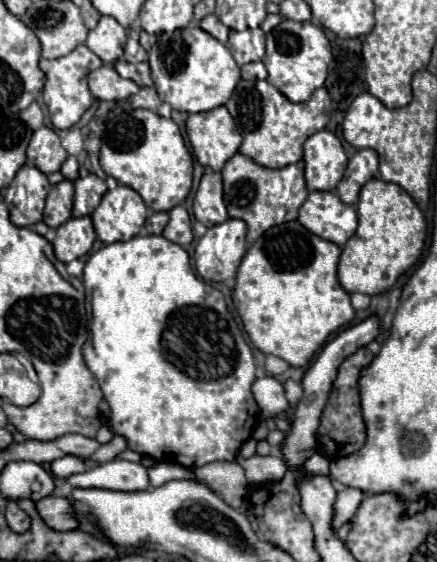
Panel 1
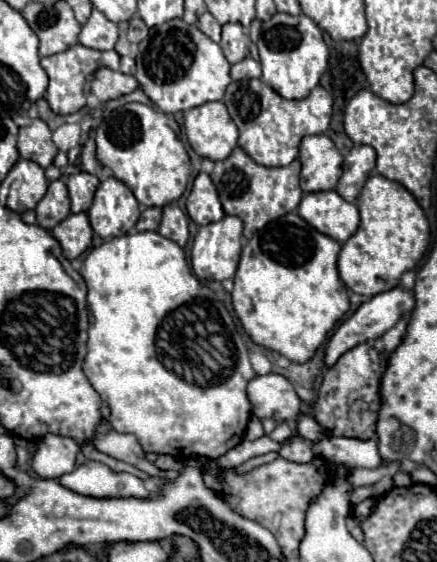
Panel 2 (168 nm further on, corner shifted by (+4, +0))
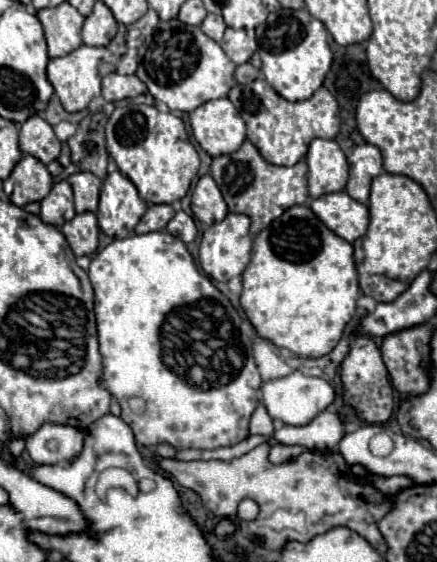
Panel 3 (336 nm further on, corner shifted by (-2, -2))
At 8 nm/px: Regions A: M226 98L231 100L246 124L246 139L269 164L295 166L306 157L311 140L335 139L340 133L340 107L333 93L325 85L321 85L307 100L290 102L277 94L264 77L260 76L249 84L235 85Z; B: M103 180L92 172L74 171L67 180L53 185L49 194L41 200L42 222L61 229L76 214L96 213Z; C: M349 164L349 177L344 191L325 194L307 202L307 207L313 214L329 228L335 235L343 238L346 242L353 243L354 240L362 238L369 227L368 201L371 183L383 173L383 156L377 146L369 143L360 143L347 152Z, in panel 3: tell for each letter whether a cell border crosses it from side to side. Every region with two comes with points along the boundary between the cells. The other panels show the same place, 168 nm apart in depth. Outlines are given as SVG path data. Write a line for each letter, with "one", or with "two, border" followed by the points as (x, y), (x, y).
A: one
B: two, border (67, 180), (73, 193), (73, 207), (76, 213)
C: two, border (343, 191), (346, 191), (354, 199), (367, 205)

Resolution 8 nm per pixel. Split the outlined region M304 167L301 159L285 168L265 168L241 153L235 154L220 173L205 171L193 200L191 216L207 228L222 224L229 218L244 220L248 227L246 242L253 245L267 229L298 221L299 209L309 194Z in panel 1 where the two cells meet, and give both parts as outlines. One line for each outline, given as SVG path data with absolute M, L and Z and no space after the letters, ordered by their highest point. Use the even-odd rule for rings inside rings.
M238 153L224 165L221 177L224 185L224 202L229 218L244 220L248 232L246 242L253 245L267 229L286 222L298 221L298 212L307 200L304 160L285 168L272 169L256 164L247 156Z
M207 170L201 178L192 205L192 218L207 228L222 224L229 215L224 202L224 185L221 173Z

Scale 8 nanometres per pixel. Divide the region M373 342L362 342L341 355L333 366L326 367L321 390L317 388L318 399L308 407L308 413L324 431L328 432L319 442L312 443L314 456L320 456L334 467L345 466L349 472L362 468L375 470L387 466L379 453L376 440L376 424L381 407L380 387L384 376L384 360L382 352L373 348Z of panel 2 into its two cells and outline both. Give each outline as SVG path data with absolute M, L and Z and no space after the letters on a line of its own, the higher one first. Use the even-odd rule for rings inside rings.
M362 342L341 355L333 366L326 367L321 390L317 388L318 399L308 407L308 413L324 431L331 436L347 436L356 439L376 439L376 424L381 407L380 387L384 376L382 352L373 348L373 342Z
M325 435L319 442L312 443L314 456L320 456L334 467L345 466L349 472L362 468L375 470L387 466L379 453L378 440L348 438L347 436Z

